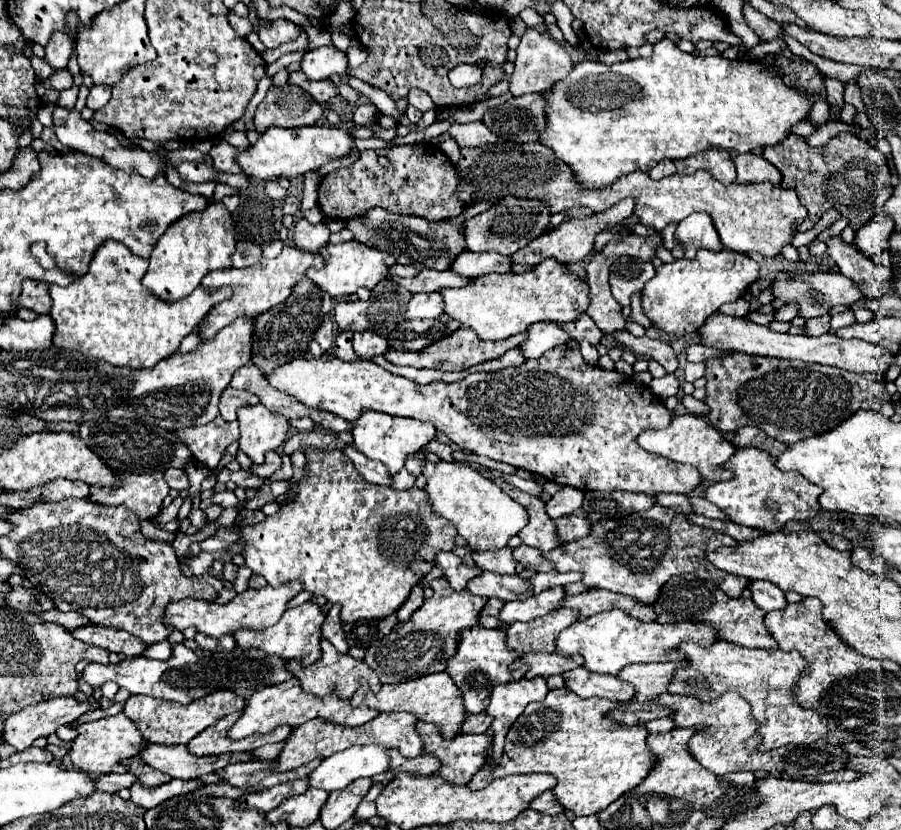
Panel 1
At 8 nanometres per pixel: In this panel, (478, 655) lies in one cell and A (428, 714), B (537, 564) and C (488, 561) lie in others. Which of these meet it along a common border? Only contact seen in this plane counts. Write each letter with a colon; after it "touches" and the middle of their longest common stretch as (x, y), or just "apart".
A: touches (459, 689)
B: apart
C: apart

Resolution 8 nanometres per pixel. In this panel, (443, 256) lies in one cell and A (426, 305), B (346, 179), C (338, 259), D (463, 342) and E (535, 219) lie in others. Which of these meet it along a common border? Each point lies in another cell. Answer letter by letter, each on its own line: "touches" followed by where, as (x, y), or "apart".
A: apart
B: touches (396, 213)
C: touches (377, 249)
D: apart
E: touches (464, 236)

